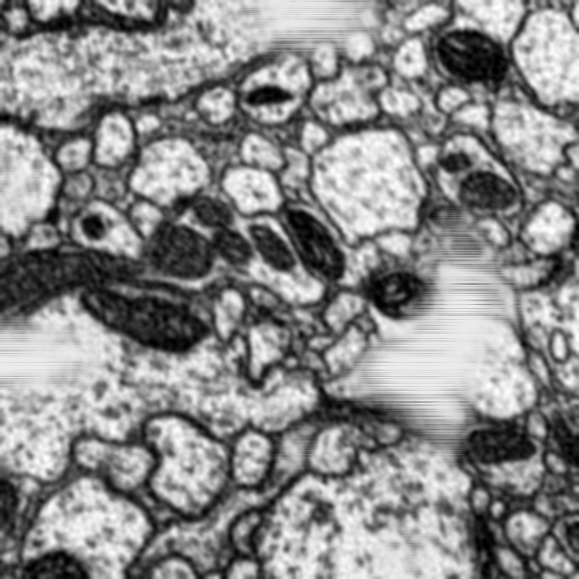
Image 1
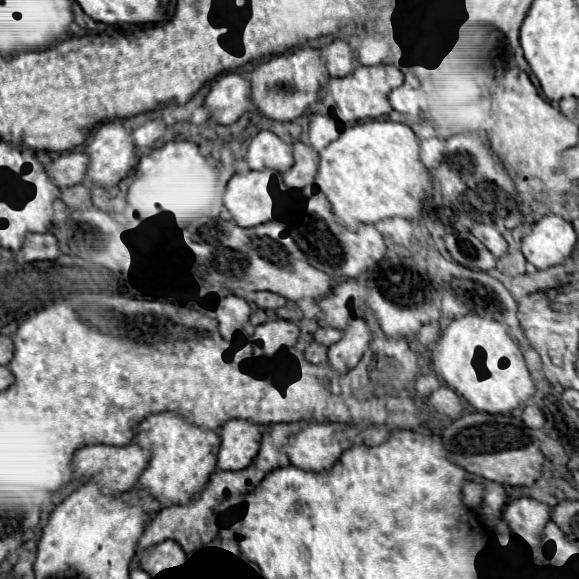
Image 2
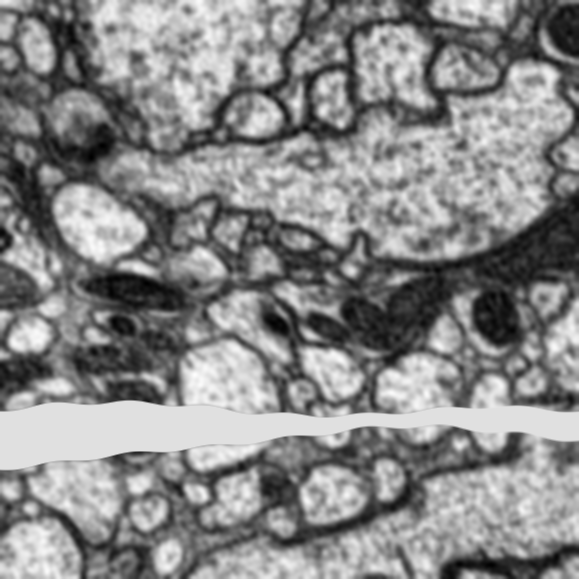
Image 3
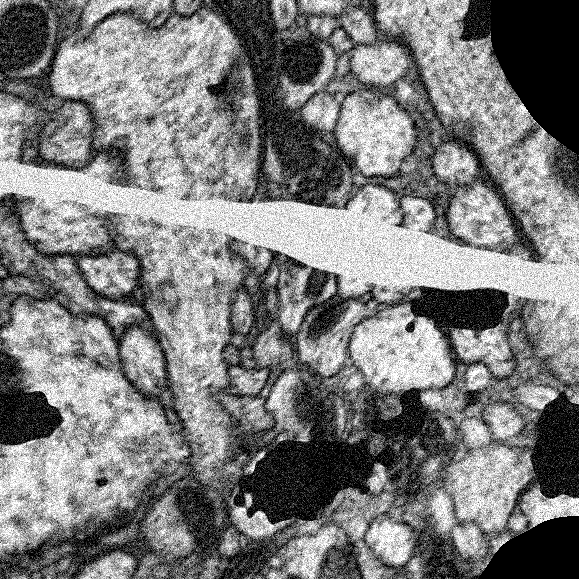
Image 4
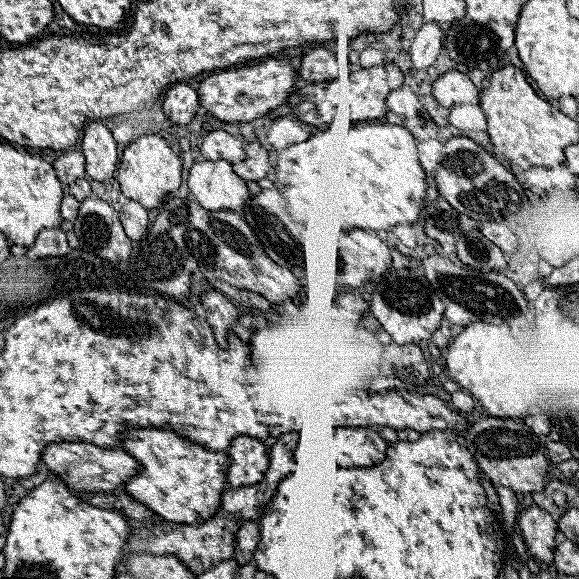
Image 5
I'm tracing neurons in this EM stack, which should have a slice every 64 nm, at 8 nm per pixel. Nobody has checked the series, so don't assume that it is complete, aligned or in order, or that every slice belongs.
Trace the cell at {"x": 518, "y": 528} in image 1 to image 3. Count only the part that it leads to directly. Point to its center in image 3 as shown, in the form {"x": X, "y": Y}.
{"x": 35, "y": 44}

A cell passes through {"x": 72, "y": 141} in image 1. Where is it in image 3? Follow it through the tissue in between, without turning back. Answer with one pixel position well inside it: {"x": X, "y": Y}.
{"x": 534, "y": 384}

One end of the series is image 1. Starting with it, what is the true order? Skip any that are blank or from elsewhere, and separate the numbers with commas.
1, 2, 5, 4, 3

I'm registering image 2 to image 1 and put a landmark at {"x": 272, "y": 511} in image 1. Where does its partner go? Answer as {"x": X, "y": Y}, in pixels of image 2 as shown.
{"x": 252, "y": 495}

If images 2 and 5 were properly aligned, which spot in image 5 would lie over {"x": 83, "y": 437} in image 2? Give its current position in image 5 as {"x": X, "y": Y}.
{"x": 59, "y": 431}

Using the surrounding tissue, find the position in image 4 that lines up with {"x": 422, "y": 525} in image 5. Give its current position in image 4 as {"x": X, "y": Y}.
{"x": 79, "y": 433}

